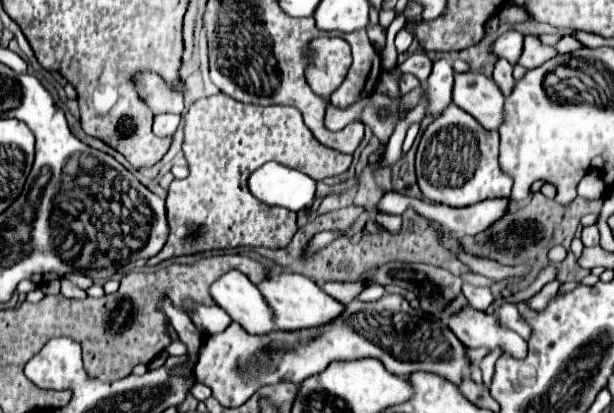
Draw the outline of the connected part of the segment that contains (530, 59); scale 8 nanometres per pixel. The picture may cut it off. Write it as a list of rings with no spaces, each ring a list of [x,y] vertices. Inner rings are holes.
[[[527,35],[525,43],[523,43],[523,55],[519,59],[519,65],[527,67],[527,69],[535,69],[535,67],[543,65],[545,61],[553,59],[555,55],[557,55],[555,47],[543,45],[539,41],[539,37],[535,37],[535,35]]]

